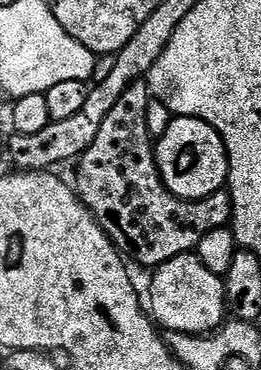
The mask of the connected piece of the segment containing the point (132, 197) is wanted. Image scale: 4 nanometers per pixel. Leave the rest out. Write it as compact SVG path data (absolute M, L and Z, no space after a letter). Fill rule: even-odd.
M143 82L131 84L129 90L121 94L117 106L109 110L108 117L101 124L93 146L89 146L87 153L79 157L79 173L73 179L73 187L78 192L79 199L92 212L120 253L132 261L135 259L137 263L144 264L148 270L169 262L169 258L177 258L186 252L194 253L201 238L205 238L209 230L228 227L232 218L232 200L228 191L215 192L205 199L194 201L182 200L165 186L155 161L155 144L147 121L152 99L150 88Z

